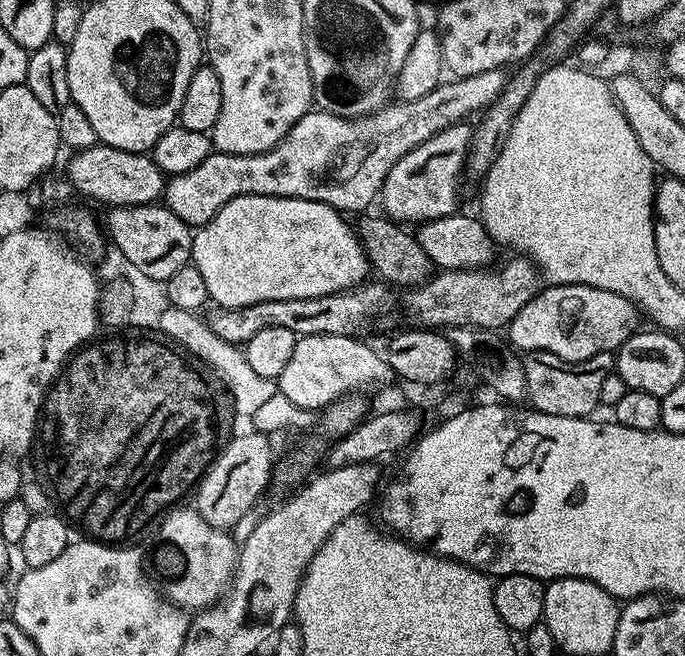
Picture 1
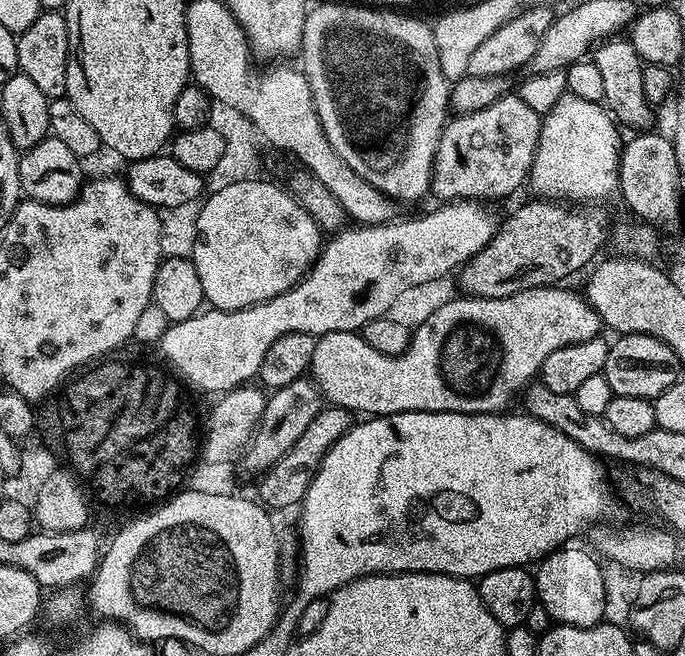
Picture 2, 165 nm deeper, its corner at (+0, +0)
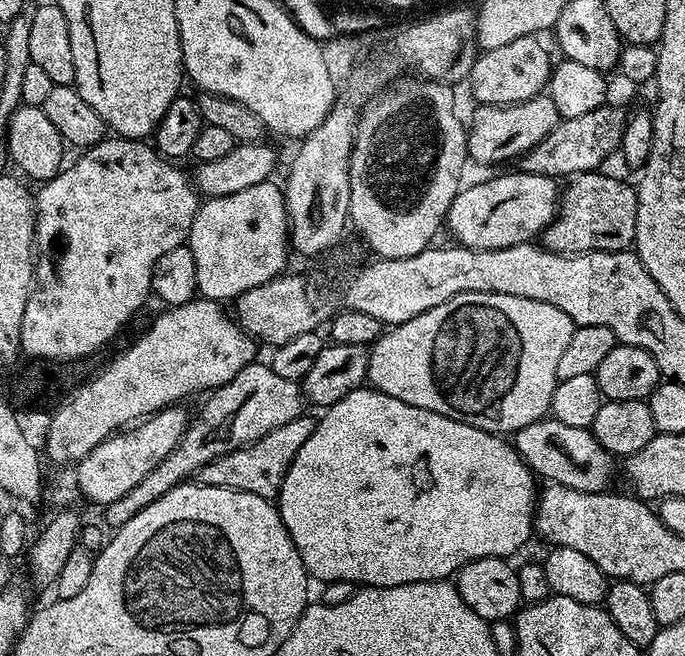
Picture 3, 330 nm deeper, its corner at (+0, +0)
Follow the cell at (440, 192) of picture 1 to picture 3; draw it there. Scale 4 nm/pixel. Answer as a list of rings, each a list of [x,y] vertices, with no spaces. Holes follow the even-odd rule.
[[[547,94],[517,104],[481,104],[477,107],[468,134],[468,159],[476,164],[504,164],[507,160],[519,161],[530,146],[538,146],[550,130],[561,121],[558,109]]]

